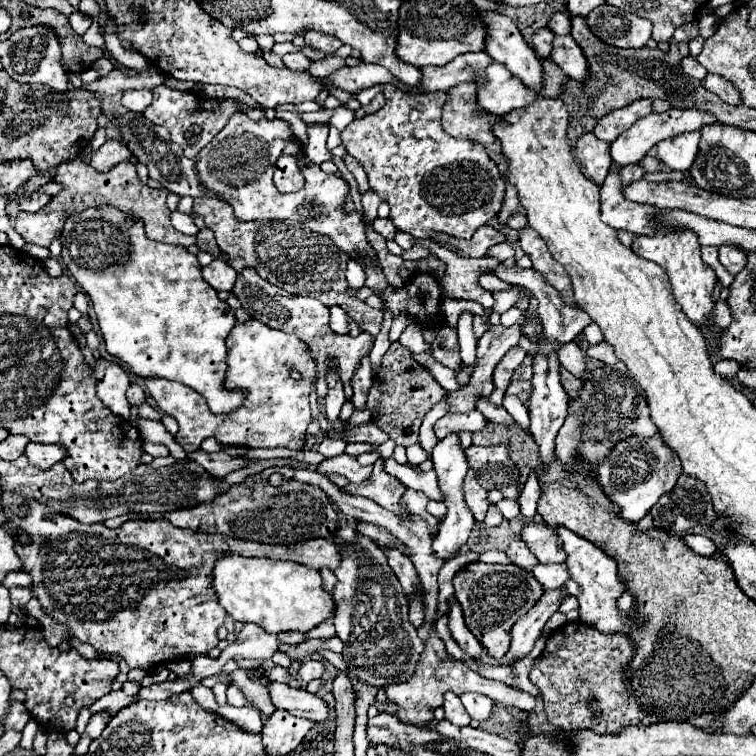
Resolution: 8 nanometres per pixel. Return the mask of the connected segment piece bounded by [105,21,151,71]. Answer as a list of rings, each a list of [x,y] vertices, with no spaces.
[[[109,21],[109,37],[105,37],[105,45],[109,49],[109,53],[119,61],[119,65],[127,67],[127,69],[135,69],[135,71],[147,71],[151,67],[149,59],[145,59],[141,53],[127,53],[119,39],[117,39],[117,31],[113,31],[113,21]]]

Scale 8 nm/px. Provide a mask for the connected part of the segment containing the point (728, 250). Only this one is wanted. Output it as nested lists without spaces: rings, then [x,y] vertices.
[[[717,247],[719,249],[719,261],[723,263],[723,267],[731,273],[737,275],[737,271],[741,271],[747,265],[747,251],[743,251],[741,247]]]

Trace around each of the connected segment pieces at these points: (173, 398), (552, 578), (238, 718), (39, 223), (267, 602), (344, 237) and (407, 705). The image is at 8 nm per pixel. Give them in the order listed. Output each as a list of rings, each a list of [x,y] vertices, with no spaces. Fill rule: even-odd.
[[[247,319],[243,323],[237,323],[233,331],[227,337],[227,375],[225,375],[225,387],[229,391],[243,391],[245,399],[241,407],[235,411],[229,411],[225,415],[215,415],[207,409],[207,403],[201,395],[193,395],[193,391],[179,383],[169,383],[167,379],[145,379],[145,385],[155,399],[157,407],[165,411],[167,415],[173,415],[179,423],[179,433],[175,435],[175,441],[187,451],[193,453],[201,447],[201,443],[207,437],[217,439],[221,445],[237,445],[237,447],[287,447],[287,449],[303,449],[305,443],[305,431],[311,421],[311,409],[309,409],[309,393],[315,385],[315,363],[307,355],[305,343],[297,339],[295,335],[283,333],[279,329],[269,329],[257,319]],[[291,369],[299,371],[303,379],[295,381],[291,379]]]
[[[565,563],[561,565],[535,565],[533,567],[533,575],[535,579],[543,585],[543,589],[559,589],[565,587],[565,583],[569,581],[569,567]]]
[[[223,705],[217,709],[217,713],[225,719],[229,719],[231,723],[235,723],[237,727],[249,731],[249,733],[259,733],[263,727],[263,717],[261,711],[253,705],[244,707],[231,707],[231,705]]]
[[[75,157],[73,161],[61,163],[57,167],[57,175],[55,175],[57,183],[65,185],[65,191],[61,191],[59,195],[53,197],[51,203],[47,203],[45,207],[41,207],[37,213],[27,213],[21,211],[15,219],[15,231],[25,239],[25,243],[35,243],[35,245],[43,245],[49,247],[53,239],[57,239],[61,235],[63,223],[69,215],[85,211],[89,207],[105,207],[105,205],[113,205],[133,217],[139,217],[145,223],[145,231],[149,235],[149,239],[155,241],[163,241],[163,243],[175,243],[181,247],[189,247],[195,243],[195,237],[189,235],[181,235],[173,225],[171,225],[171,211],[165,205],[165,197],[169,191],[165,189],[151,189],[147,185],[143,185],[139,181],[137,169],[131,161],[125,161],[113,169],[109,169],[107,173],[99,173],[95,171],[91,165],[83,163],[79,157]]]
[[[225,555],[217,561],[213,575],[213,585],[223,609],[235,621],[257,623],[267,633],[307,633],[325,619],[333,617],[337,609],[333,595],[323,589],[319,571],[301,567],[299,563]]]
[[[235,113],[229,123],[215,135],[213,143],[209,143],[209,147],[205,147],[205,151],[201,151],[201,159],[197,161],[197,171],[201,175],[201,183],[205,183],[205,187],[209,187],[211,191],[217,191],[219,195],[225,195],[225,199],[229,199],[229,205],[235,209],[237,219],[241,221],[261,221],[261,219],[295,219],[299,223],[309,225],[315,233],[327,235],[333,239],[333,243],[337,243],[337,247],[341,247],[345,253],[353,255],[353,257],[363,257],[365,261],[377,261],[377,253],[375,249],[367,243],[365,239],[365,227],[361,227],[361,215],[353,209],[353,211],[345,211],[343,201],[339,198],[346,198],[349,192],[349,185],[345,179],[337,177],[337,175],[327,175],[319,169],[319,165],[311,163],[303,151],[303,145],[299,139],[295,139],[295,135],[291,133],[289,123],[281,121],[281,119],[259,119],[253,121],[249,119],[245,113]],[[281,155],[293,155],[297,159],[297,165],[305,177],[305,185],[301,191],[297,193],[279,193],[277,187],[273,185],[273,167],[277,163],[277,159]]]
[[[431,627],[431,639],[425,645],[425,651],[421,653],[421,659],[417,663],[415,673],[405,683],[393,683],[391,687],[385,687],[385,697],[387,697],[389,703],[395,705],[395,717],[399,717],[399,721],[411,723],[411,725],[425,725],[425,723],[433,721],[433,713],[435,713],[437,707],[443,705],[443,695],[447,691],[453,691],[457,695],[463,695],[467,691],[481,693],[481,695],[487,695],[487,697],[499,701],[505,707],[517,707],[525,713],[529,713],[535,707],[535,697],[531,697],[529,693],[515,689],[515,687],[509,687],[505,683],[499,683],[499,681],[483,679],[475,671],[467,669],[467,665],[455,661],[445,651],[443,641],[435,635],[435,627]]]

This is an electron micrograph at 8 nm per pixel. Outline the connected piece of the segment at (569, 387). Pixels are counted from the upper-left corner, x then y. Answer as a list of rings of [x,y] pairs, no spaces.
[[[561,367],[561,385],[567,391],[569,399],[577,399],[579,391],[581,391],[581,379],[577,379],[575,375],[571,375],[567,369]]]

